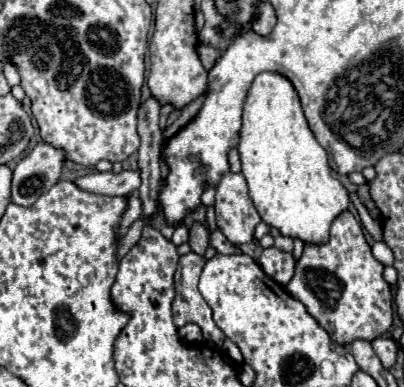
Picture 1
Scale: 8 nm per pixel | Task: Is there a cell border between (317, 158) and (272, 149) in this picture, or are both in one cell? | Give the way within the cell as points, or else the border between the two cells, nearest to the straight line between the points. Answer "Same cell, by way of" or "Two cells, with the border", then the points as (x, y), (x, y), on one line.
Same cell, by way of (295, 147)

